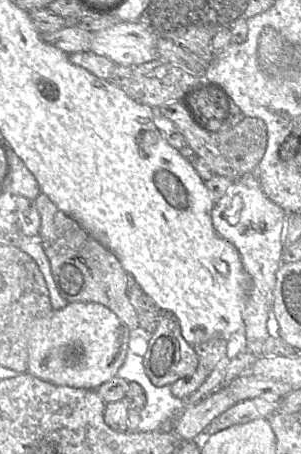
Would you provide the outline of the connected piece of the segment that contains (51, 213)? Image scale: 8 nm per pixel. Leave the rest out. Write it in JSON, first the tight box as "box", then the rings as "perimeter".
{"box":[35,193,139,331],"perimeter":[[[40,193],[35,199],[41,225],[39,236],[48,257],[56,288],[68,303],[99,303],[115,313],[129,331],[139,327],[138,316],[127,295],[127,275],[116,256],[93,239],[75,220]]]}

